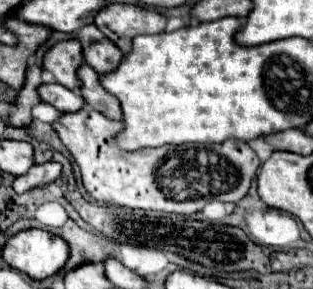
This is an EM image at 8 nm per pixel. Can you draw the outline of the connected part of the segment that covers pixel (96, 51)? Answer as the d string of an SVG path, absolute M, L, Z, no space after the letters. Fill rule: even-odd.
M100 39L92 41L90 45L84 47L84 61L96 71L112 71L120 61L122 61L122 51L110 41L110 39Z

